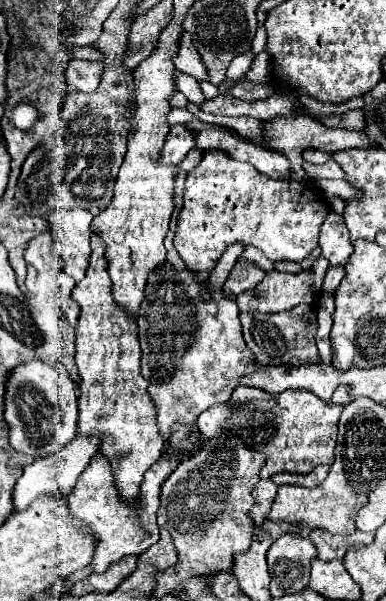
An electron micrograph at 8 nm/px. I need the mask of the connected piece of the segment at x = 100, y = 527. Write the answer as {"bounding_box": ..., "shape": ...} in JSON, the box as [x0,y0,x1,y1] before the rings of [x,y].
{"bounding_box":[67,453,179,573],"shape":[[[99,453],[91,459],[89,467],[81,473],[77,485],[73,487],[71,495],[67,497],[69,501],[69,513],[71,517],[79,519],[85,523],[85,527],[91,531],[91,535],[97,539],[95,545],[95,553],[91,559],[91,569],[93,573],[105,573],[109,565],[121,561],[127,555],[141,555],[143,551],[147,551],[153,543],[159,541],[159,529],[157,529],[157,521],[155,521],[155,513],[159,507],[159,487],[161,483],[169,477],[169,473],[179,465],[179,461],[171,459],[159,459],[147,473],[145,473],[145,481],[141,483],[141,509],[133,509],[127,507],[119,501],[119,493],[115,489],[113,477],[111,477],[111,465],[107,465],[107,461],[103,461],[103,457],[99,457]]]}

